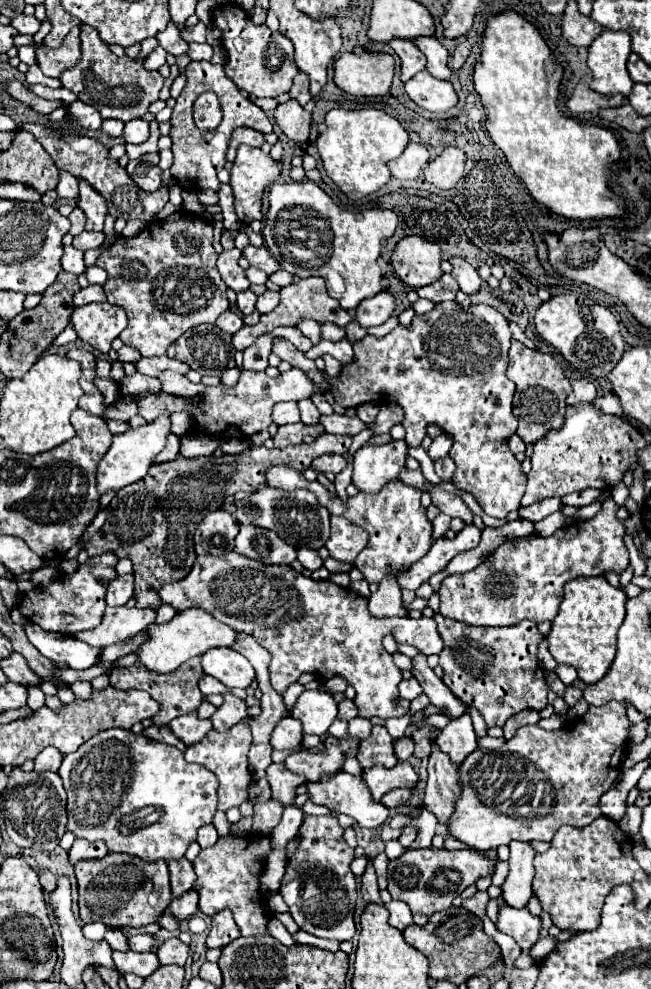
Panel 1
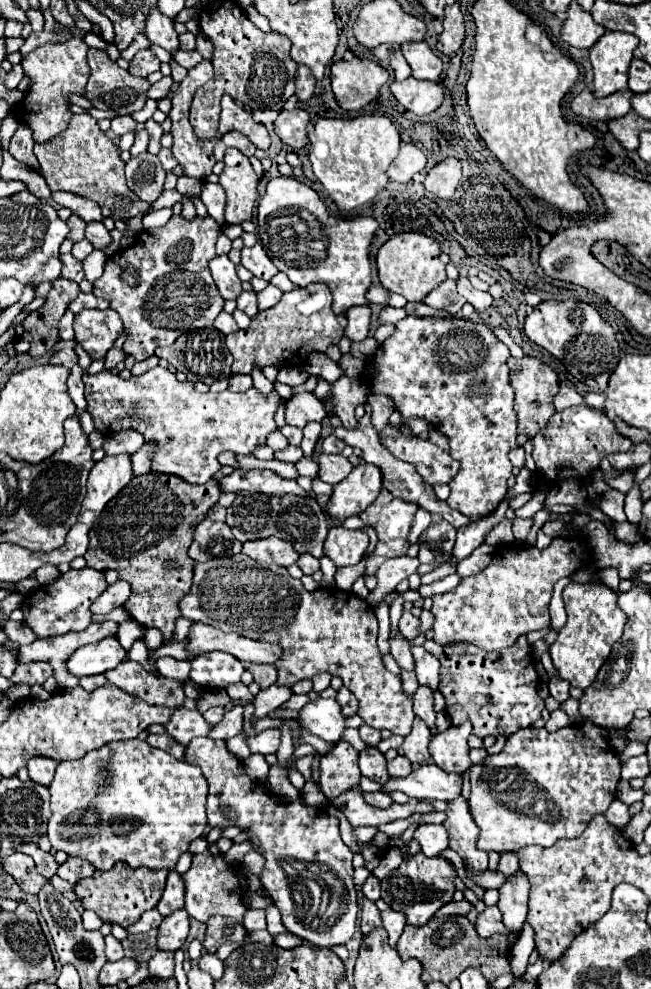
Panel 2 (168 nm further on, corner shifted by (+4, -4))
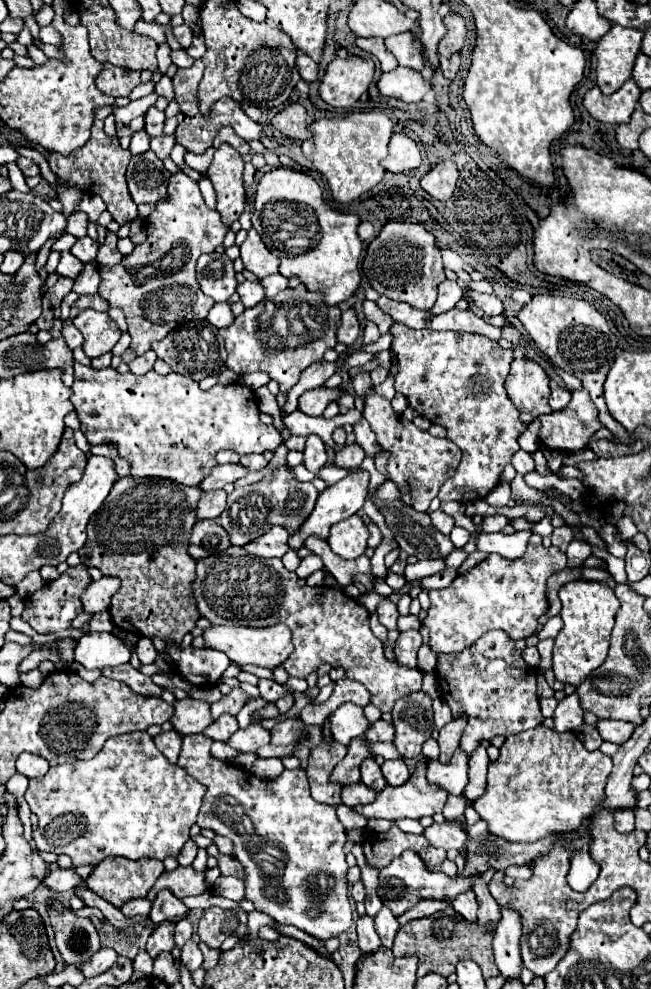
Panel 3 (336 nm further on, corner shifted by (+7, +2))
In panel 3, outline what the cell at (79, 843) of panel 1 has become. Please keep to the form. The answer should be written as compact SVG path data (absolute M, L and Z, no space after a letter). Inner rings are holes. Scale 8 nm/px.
M71 866L71 868L51 870L49 876L47 876L43 882L45 882L47 888L51 888L53 892L67 892L67 890L73 890L77 884L81 884L83 878L75 872L75 866Z

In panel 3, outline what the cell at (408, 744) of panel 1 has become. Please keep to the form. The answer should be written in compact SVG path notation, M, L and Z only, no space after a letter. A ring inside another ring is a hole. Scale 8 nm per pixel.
M403 758L385 760L385 764L381 766L381 770L383 770L383 776L385 776L385 780L387 780L389 786L401 786L409 778L409 768L407 768L407 764L405 764Z

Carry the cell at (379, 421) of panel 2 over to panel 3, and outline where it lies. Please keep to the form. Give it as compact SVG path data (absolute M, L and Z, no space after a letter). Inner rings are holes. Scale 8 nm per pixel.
M393 364L393 366L391 366L391 370L389 370L389 378L387 378L383 384L373 386L373 392L377 392L379 396L383 396L383 398L391 400L391 398L395 396L395 388L393 388L393 376L395 376L395 364Z

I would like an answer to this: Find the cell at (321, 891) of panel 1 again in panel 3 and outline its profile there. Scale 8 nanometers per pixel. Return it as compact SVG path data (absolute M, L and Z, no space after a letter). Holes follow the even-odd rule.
M189 734L183 738L183 748L179 756L179 766L189 770L197 780L207 786L203 806L197 818L199 828L211 828L221 836L227 836L235 844L235 858L247 870L247 900L255 904L259 912L269 914L281 924L297 926L299 930L311 934L313 938L325 942L349 930L353 922L353 912L349 904L349 882L347 882L347 862L343 844L347 840L345 828L341 826L337 812L329 804L315 802L309 794L309 782L305 770L283 770L275 780L259 780L249 770L243 770L231 762L219 760L211 754L213 740L205 734ZM333 876L333 882L327 880ZM321 886L327 886L327 894L321 894Z

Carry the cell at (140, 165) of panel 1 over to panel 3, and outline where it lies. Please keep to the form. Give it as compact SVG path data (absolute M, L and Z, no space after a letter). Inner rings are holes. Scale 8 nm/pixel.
M147 150L141 156L131 156L127 166L127 184L133 200L141 202L157 202L167 192L167 182L171 174L165 170L163 162Z

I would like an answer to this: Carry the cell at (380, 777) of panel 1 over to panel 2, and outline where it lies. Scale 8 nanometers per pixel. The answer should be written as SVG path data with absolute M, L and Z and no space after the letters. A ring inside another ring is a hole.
M428 762L416 768L408 778L390 778L384 790L402 790L414 798L430 798L430 800L446 800L460 796L462 790L462 776L448 774L436 764Z

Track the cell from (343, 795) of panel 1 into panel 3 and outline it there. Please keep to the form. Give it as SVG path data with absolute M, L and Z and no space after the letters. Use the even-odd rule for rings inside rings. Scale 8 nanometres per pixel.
M421 762L415 772L409 776L407 784L399 786L399 788L391 788L387 786L385 790L381 790L377 794L377 800L365 806L355 806L351 810L355 810L357 814L363 814L365 818L387 818L387 820L399 820L399 818L421 818L421 816L433 816L437 812L443 810L443 804L447 800L447 792L439 786L427 784L425 780L425 762Z

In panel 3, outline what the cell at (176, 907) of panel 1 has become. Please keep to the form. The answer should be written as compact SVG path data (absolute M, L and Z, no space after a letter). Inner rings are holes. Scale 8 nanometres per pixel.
M165 920L161 924L157 924L157 928L151 932L149 940L147 940L147 952L155 958L159 952L171 952L175 948L175 940L173 940L173 930L175 930L175 922Z

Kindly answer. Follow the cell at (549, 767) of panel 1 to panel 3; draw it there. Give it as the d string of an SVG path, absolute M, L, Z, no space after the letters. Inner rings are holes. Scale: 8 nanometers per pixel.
M545 726L505 738L501 754L489 764L487 790L473 808L487 822L489 832L507 842L537 842L557 832L573 832L593 808L605 802L605 780L611 758L601 750L587 750L575 732L563 736Z

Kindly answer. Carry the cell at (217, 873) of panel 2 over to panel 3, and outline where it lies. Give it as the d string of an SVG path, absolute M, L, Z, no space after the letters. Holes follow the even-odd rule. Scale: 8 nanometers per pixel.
M179 866L173 872L163 872L159 876L159 880L155 882L155 888L149 894L149 900L155 898L155 894L163 888L169 888L175 892L177 898L187 898L187 896L199 896L203 892L207 892L211 886L205 880L205 870L197 872L193 866Z

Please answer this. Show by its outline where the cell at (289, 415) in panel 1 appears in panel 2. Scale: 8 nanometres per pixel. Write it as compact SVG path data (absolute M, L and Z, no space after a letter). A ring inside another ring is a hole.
M302 392L286 404L286 422L298 428L304 428L306 422L322 422L324 416L324 404L312 392Z

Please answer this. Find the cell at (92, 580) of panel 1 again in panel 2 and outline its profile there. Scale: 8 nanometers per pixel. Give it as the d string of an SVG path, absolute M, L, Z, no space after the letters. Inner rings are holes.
M82 568L82 570L68 570L62 574L54 584L40 586L32 594L25 596L22 602L24 622L38 634L38 638L52 638L68 632L80 632L86 630L92 622L90 604L96 600L100 592L106 590L104 572L98 572L94 568Z

